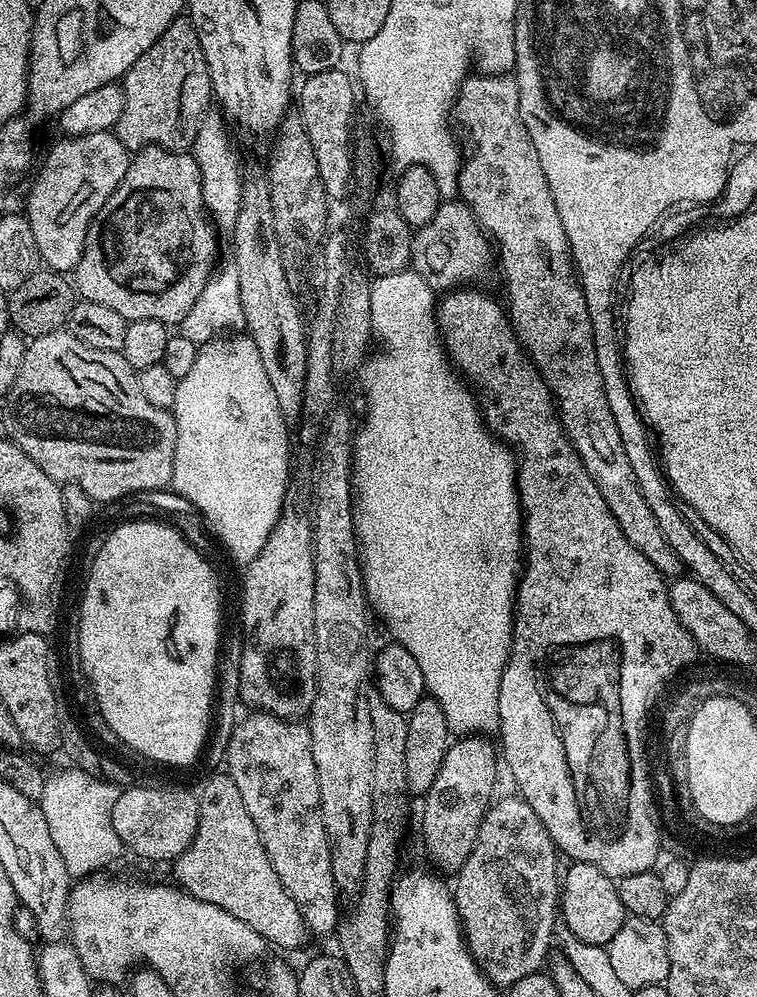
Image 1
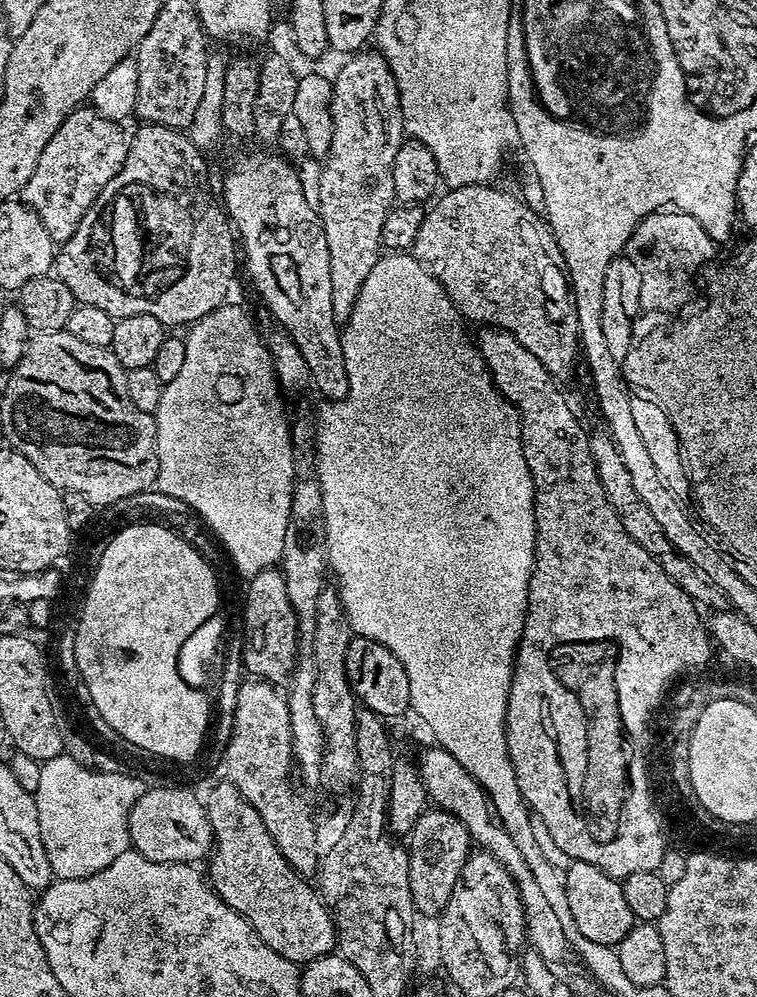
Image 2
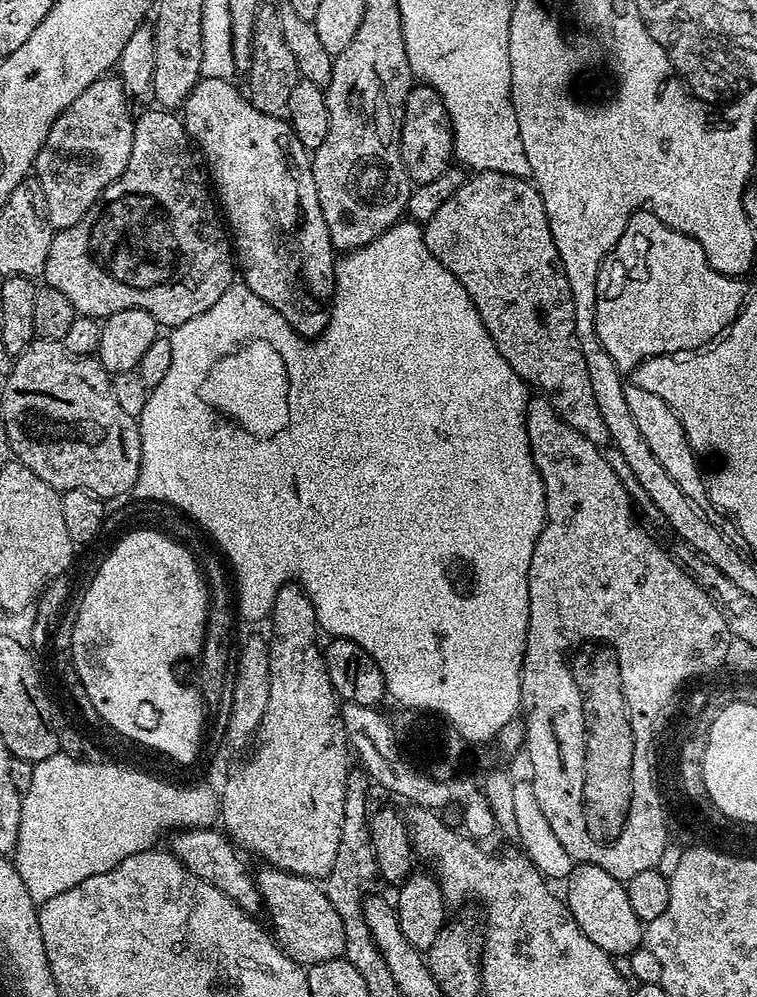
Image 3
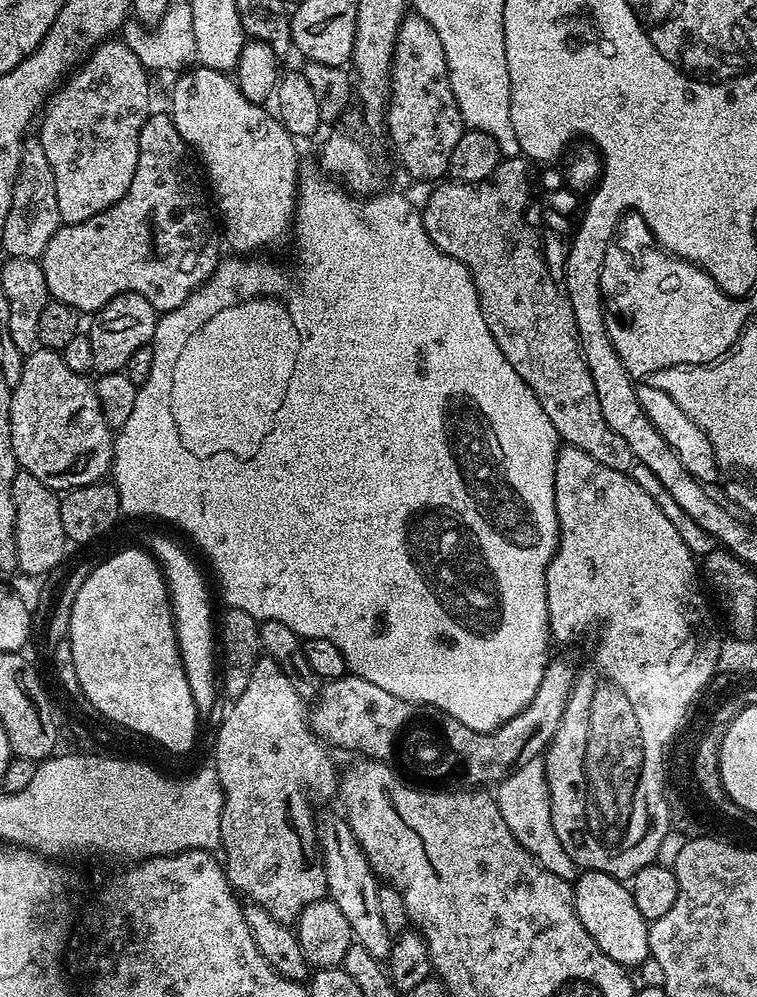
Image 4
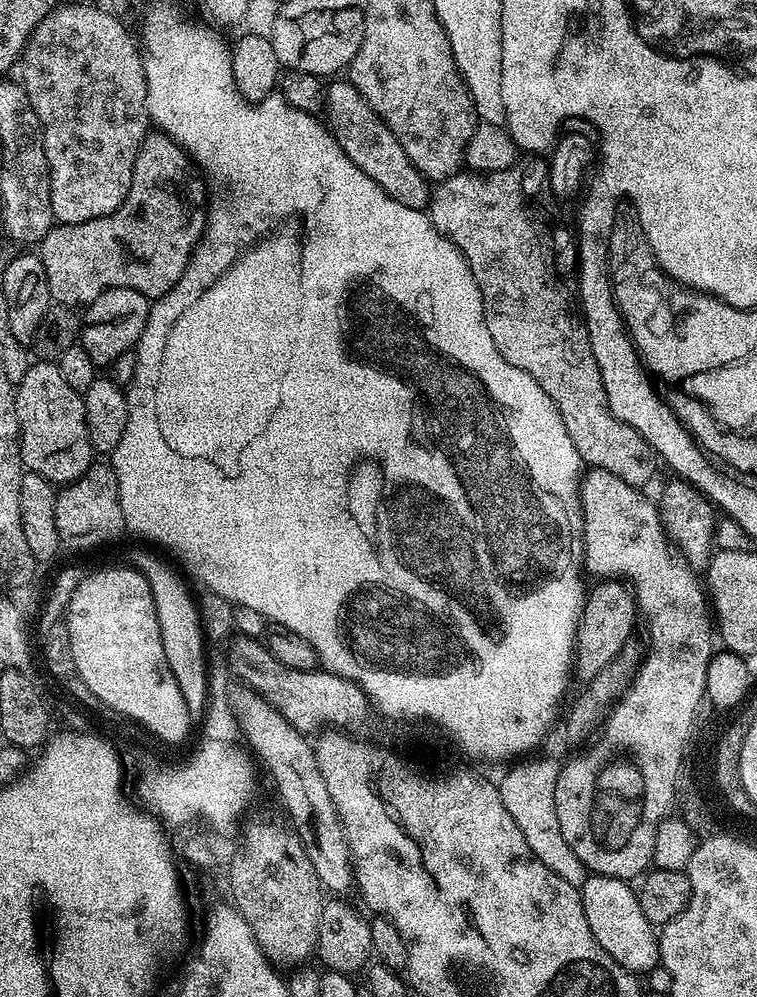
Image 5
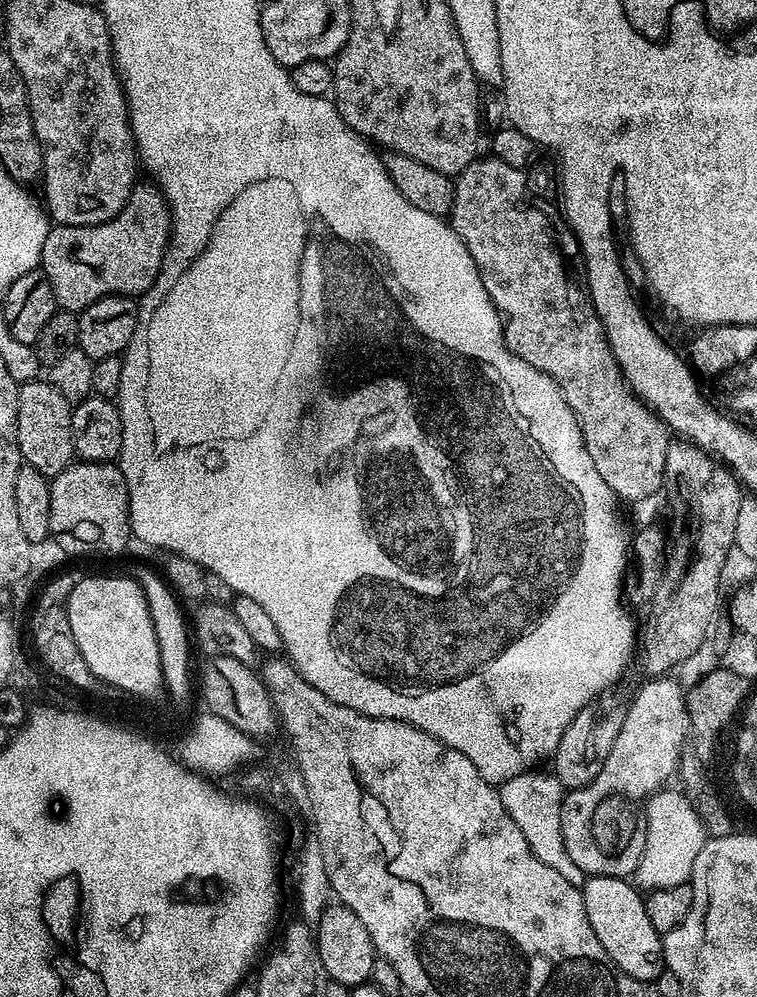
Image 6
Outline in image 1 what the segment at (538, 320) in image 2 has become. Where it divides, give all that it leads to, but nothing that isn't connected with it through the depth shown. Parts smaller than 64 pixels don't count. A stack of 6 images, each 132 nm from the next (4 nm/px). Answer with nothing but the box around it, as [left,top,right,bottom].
[410,198,494,290]

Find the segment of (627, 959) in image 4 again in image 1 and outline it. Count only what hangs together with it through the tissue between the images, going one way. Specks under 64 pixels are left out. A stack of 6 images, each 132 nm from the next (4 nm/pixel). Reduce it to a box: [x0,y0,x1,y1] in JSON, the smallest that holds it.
[558,862,626,946]

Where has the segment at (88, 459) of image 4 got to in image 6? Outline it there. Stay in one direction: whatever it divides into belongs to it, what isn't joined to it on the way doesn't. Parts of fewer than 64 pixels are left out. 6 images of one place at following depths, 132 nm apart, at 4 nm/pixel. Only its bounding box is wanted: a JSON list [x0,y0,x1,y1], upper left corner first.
[16,379,73,476]

